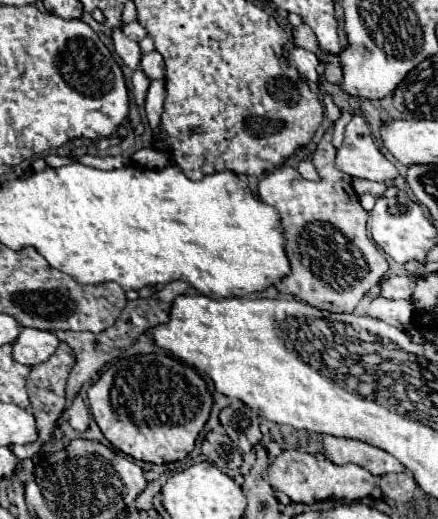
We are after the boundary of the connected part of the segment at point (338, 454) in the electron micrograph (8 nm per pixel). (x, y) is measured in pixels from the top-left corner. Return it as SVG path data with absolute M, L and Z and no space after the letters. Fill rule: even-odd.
M323 436L323 454L333 464L357 464L365 470L369 470L373 476L403 472L405 466L387 454L381 448L375 448L371 444L349 440L349 438L335 438L335 436Z

